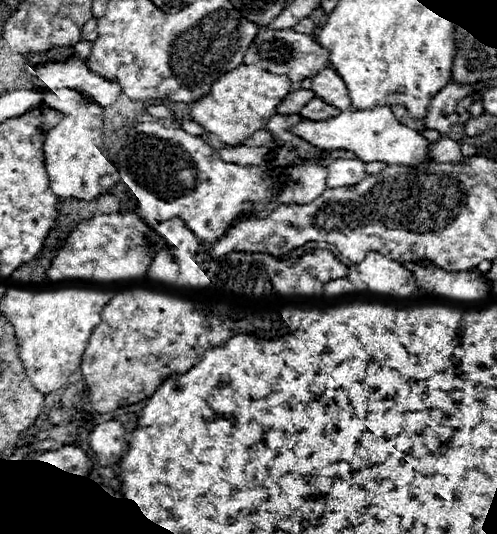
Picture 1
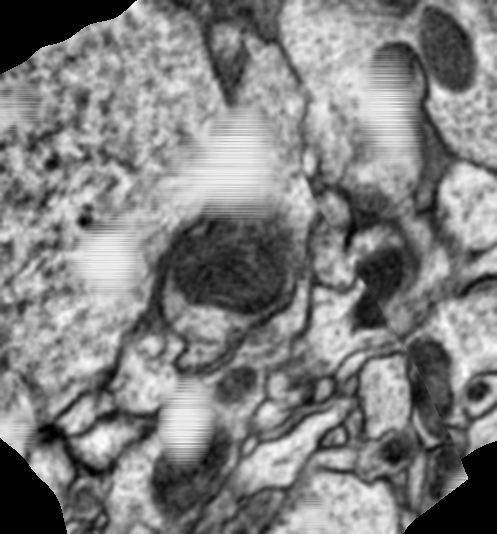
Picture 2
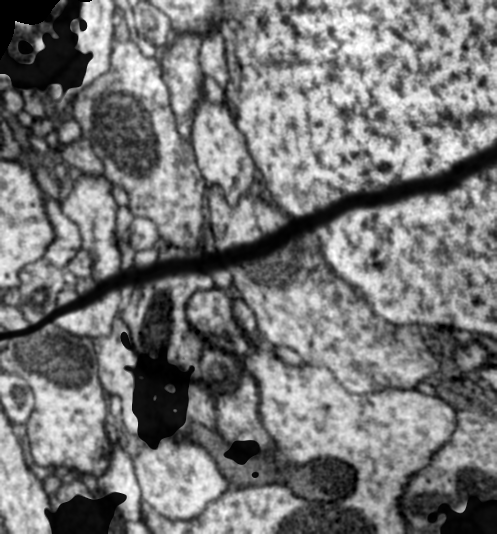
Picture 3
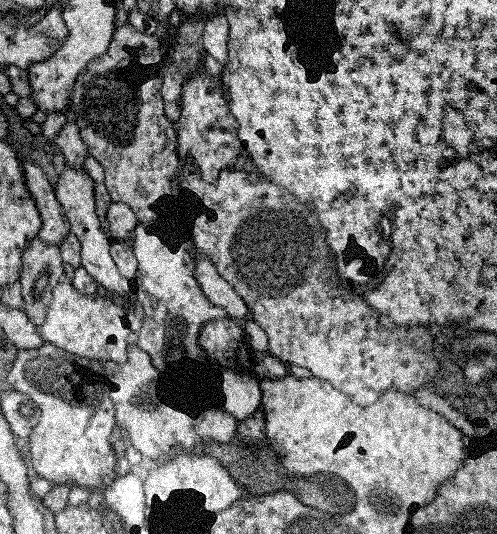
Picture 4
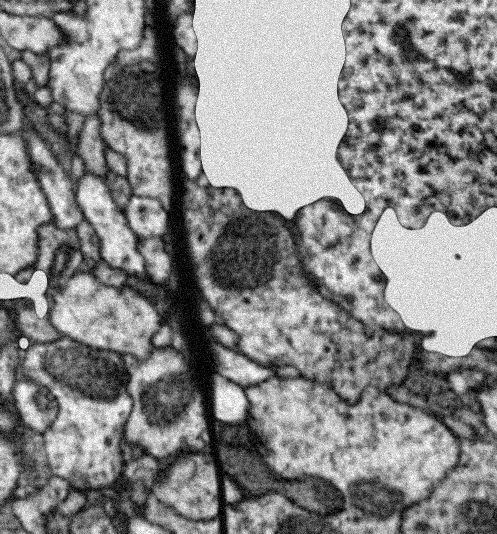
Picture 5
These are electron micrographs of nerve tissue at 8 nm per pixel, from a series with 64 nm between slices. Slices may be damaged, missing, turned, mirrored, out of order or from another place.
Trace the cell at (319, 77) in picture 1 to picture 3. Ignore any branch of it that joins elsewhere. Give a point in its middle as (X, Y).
(60, 253)

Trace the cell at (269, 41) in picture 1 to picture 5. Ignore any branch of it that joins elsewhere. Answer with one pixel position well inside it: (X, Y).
(60, 253)

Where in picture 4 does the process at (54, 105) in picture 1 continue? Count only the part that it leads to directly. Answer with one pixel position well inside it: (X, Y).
(128, 498)

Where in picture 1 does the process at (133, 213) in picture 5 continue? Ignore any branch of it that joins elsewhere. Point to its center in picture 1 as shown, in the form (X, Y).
(342, 173)

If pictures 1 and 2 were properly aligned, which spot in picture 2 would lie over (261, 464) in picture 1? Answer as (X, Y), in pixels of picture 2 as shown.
(107, 146)

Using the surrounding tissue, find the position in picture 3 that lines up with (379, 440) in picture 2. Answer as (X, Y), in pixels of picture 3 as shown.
(54, 300)

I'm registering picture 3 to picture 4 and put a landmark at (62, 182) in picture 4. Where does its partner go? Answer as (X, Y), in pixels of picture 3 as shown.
(74, 204)

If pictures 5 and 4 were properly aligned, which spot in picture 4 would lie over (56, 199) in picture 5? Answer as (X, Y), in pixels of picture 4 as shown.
(40, 205)

